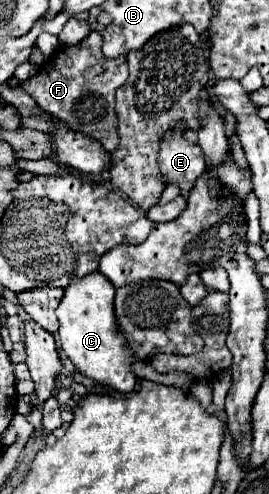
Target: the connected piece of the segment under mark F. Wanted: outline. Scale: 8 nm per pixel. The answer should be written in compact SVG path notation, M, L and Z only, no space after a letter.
M90 32L80 44L72 48L58 48L52 58L38 70L36 76L22 82L36 104L50 112L56 120L64 122L70 130L82 132L98 140L108 152L118 148L118 116L114 110L114 94L128 80L126 56L106 58L102 54L102 36Z

